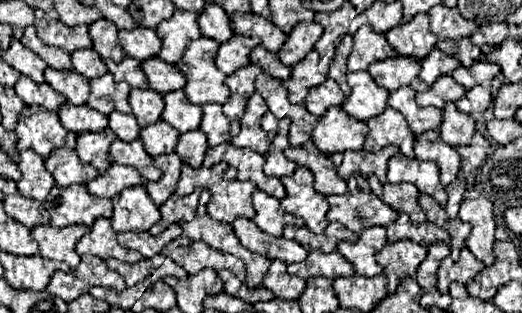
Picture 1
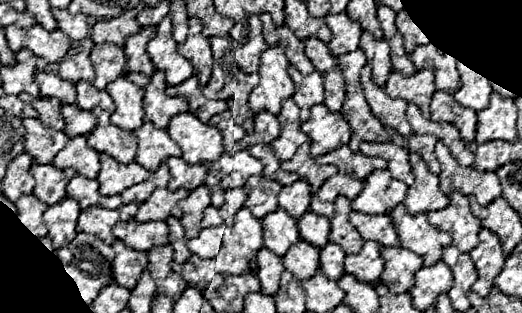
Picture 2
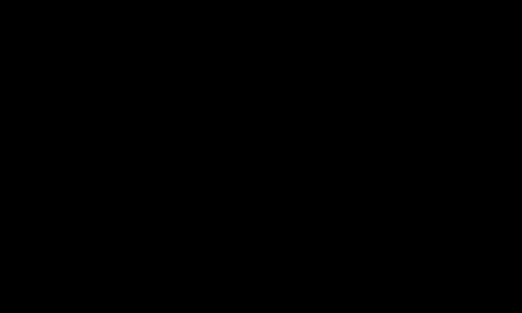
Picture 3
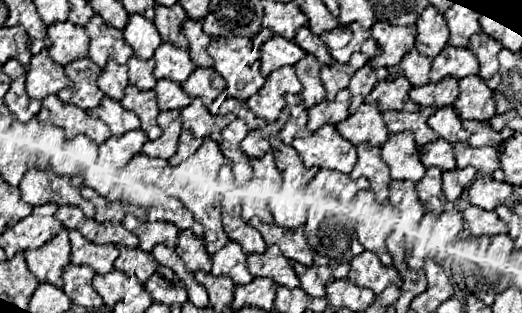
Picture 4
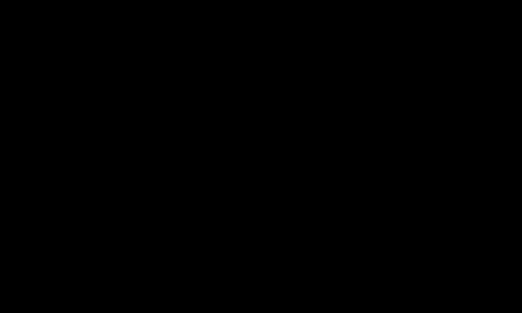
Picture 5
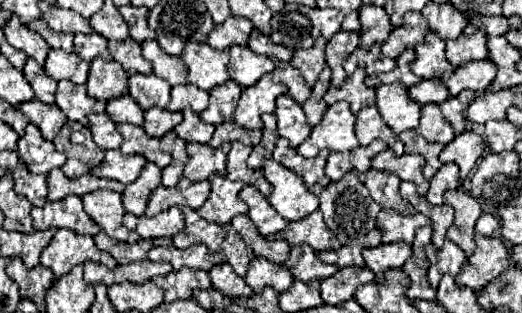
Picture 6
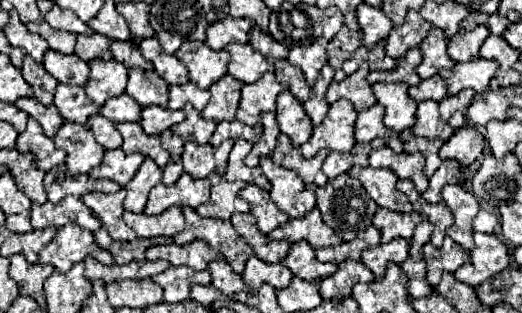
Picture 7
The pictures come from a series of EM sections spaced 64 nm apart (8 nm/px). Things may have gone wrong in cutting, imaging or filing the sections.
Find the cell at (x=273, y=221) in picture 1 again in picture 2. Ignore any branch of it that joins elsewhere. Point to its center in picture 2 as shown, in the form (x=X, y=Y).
(x=309, y=89)

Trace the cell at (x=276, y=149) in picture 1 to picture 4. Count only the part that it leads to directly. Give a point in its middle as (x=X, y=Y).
(x=257, y=143)

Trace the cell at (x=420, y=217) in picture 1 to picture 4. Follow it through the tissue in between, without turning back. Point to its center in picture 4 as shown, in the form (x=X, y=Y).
(x=372, y=231)

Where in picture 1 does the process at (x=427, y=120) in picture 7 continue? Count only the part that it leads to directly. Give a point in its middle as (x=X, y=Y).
(x=456, y=128)

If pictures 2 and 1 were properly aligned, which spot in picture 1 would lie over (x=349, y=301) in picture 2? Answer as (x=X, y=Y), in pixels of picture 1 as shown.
(x=82, y=107)

